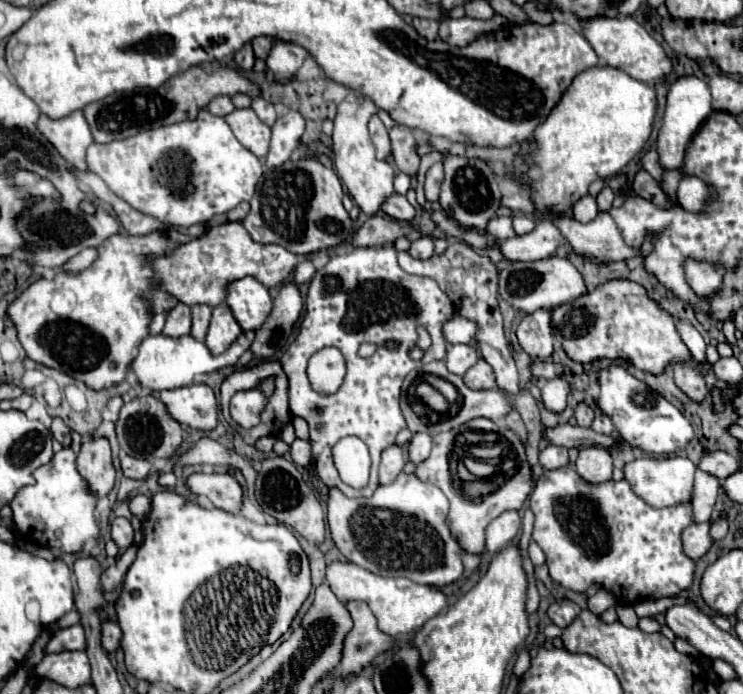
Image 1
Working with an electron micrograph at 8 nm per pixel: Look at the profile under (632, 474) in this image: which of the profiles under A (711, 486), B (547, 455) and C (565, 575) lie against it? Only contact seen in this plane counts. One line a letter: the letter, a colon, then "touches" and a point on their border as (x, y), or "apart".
A: touches (693, 484)
B: apart
C: touches (647, 501)

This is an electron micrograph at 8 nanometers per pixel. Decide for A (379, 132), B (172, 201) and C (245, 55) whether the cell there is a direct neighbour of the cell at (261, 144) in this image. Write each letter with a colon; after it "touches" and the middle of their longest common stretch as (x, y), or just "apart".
A: apart
B: touches (239, 140)
C: apart

